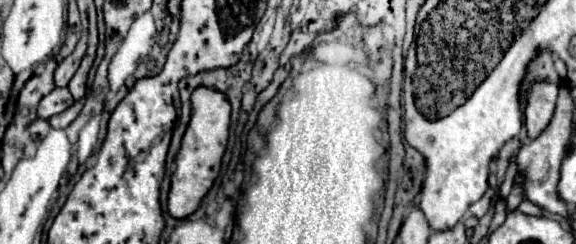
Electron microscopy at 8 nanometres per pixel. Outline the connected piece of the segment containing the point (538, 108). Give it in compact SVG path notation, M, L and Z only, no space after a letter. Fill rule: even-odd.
M550 82L534 84L534 88L528 96L526 112L524 112L526 130L528 130L530 140L540 136L548 128L548 124L554 116L556 98L558 98L558 86L556 84L550 84Z

